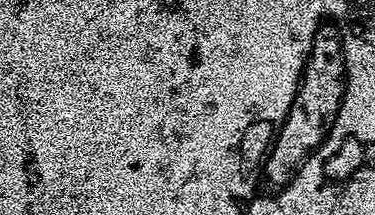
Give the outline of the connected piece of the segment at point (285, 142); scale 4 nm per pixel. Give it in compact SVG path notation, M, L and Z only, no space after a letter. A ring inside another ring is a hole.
M332 23L319 25L312 47L306 55L306 66L298 79L298 89L294 101L286 113L286 121L278 130L264 161L266 181L273 187L291 184L295 180L298 167L325 141L334 126L336 115L346 94L346 64L342 54L342 36Z

